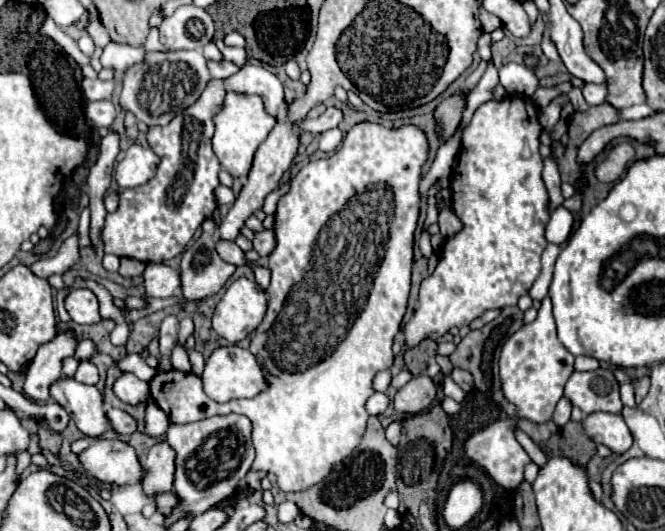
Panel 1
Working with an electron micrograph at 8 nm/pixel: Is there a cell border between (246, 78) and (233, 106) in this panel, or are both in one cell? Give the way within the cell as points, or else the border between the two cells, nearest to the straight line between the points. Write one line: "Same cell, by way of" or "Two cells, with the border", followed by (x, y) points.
Two cells, with the border (212, 140), (214, 135), (212, 118), (216, 115), (216, 112), (220, 111), (225, 95), (229, 91), (260, 96), (266, 112), (273, 116)

